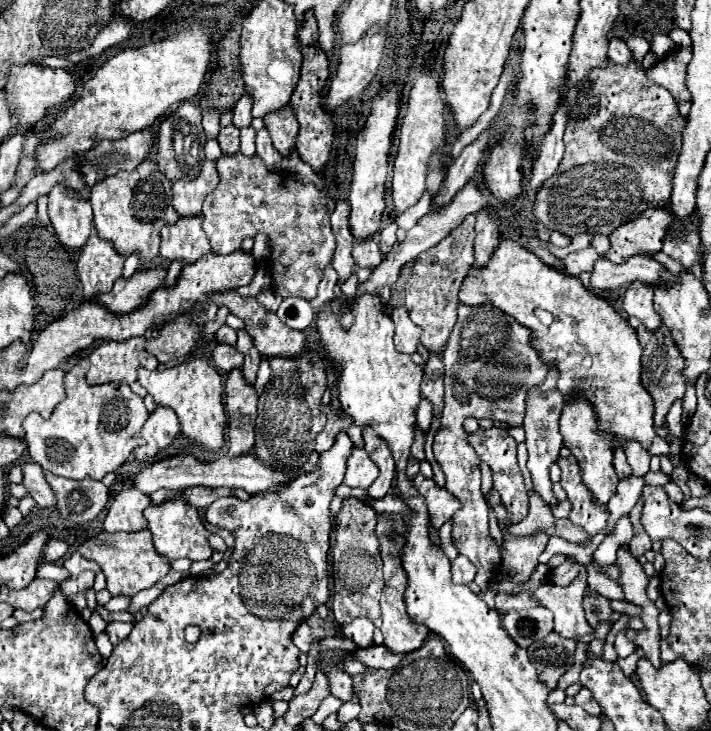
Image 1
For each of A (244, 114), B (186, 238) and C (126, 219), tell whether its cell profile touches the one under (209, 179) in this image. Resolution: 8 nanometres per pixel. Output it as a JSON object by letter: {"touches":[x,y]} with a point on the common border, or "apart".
{"A":"apart","B":{"touches":[189,215]},"C":{"touches":[171,201]}}

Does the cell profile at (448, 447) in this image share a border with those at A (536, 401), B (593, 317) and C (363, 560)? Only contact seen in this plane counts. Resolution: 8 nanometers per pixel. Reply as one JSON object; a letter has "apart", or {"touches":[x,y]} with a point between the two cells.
{"A":{"touches":[526,394]},"B":{"touches":[516,320]},"C":"apart"}

